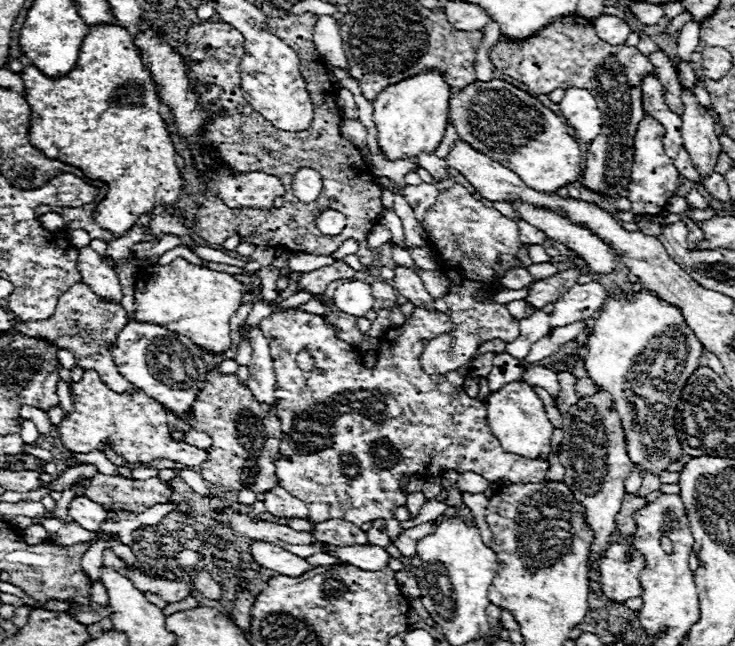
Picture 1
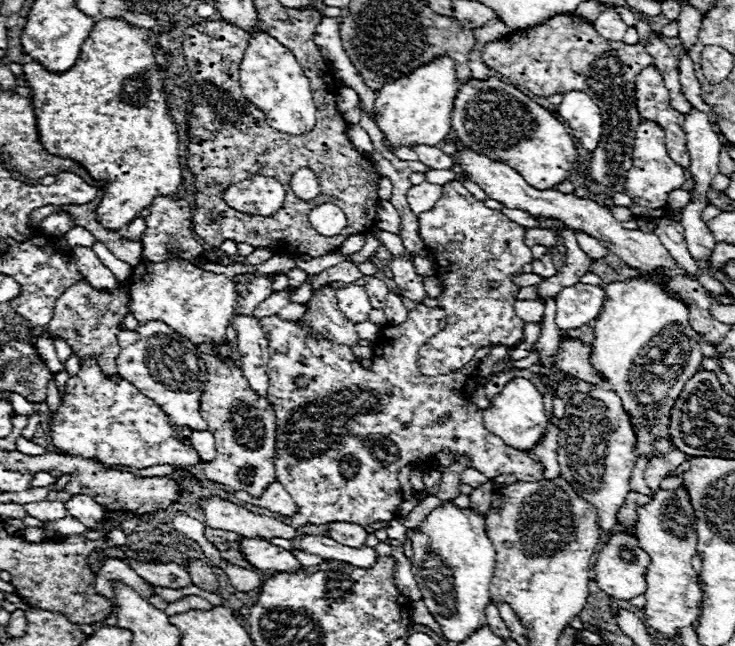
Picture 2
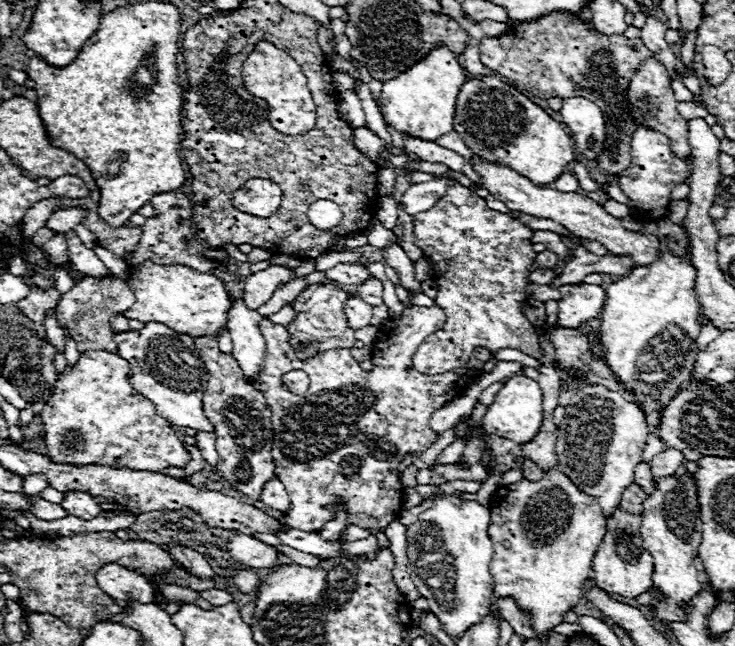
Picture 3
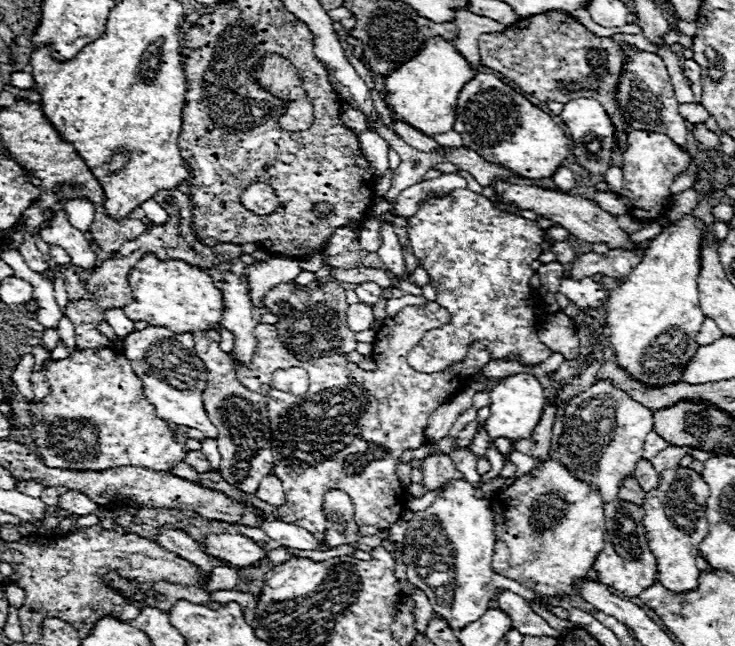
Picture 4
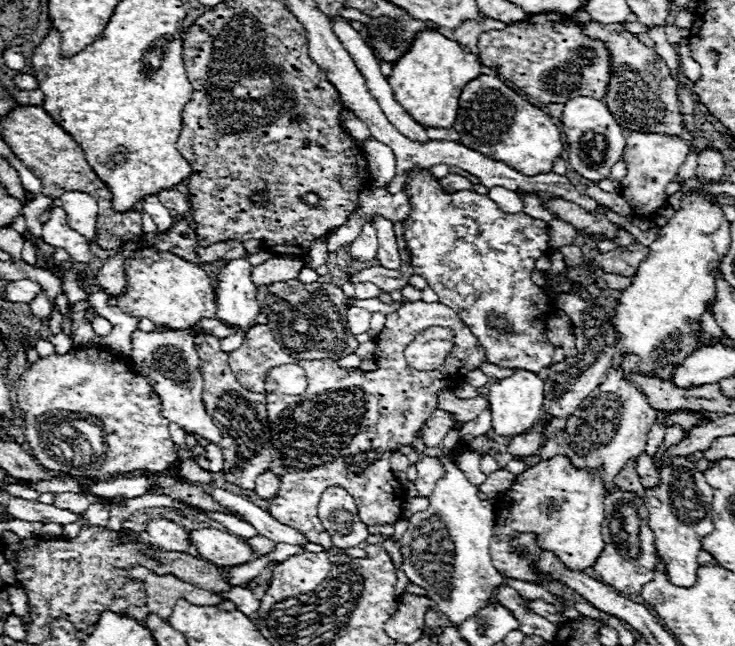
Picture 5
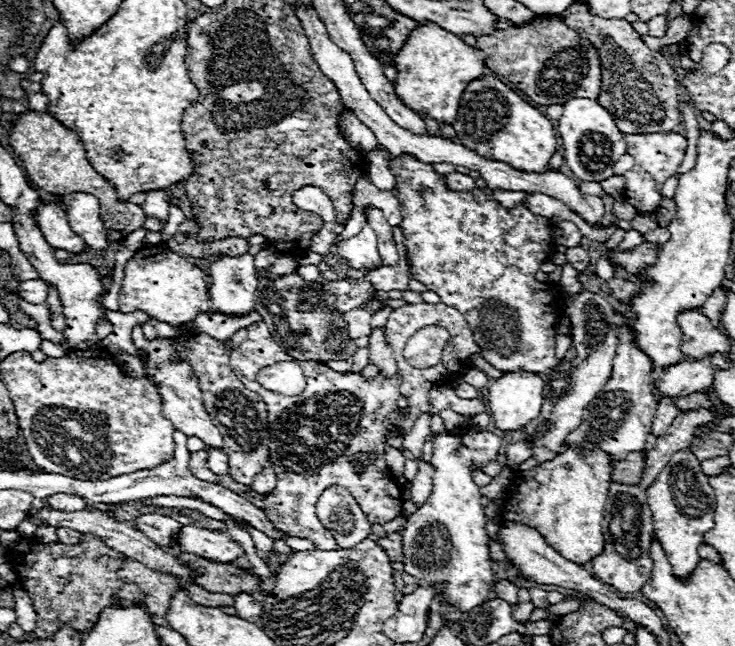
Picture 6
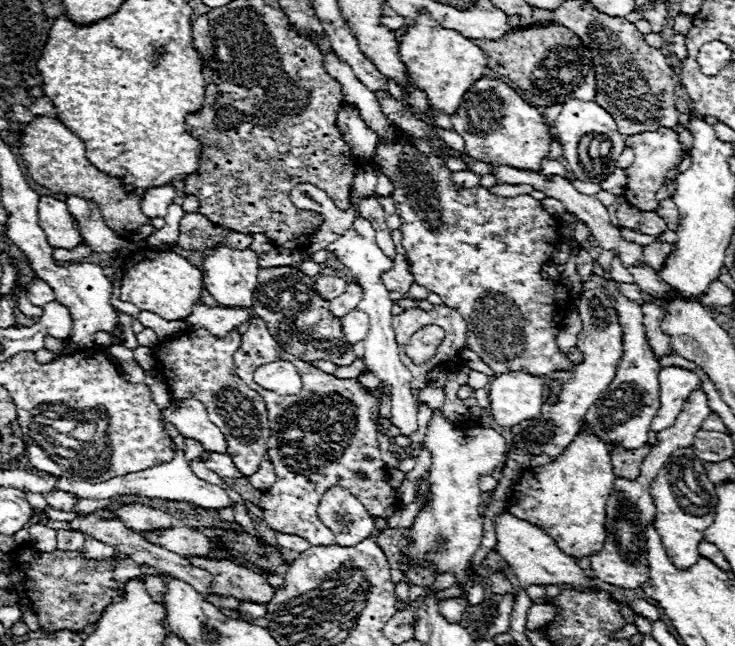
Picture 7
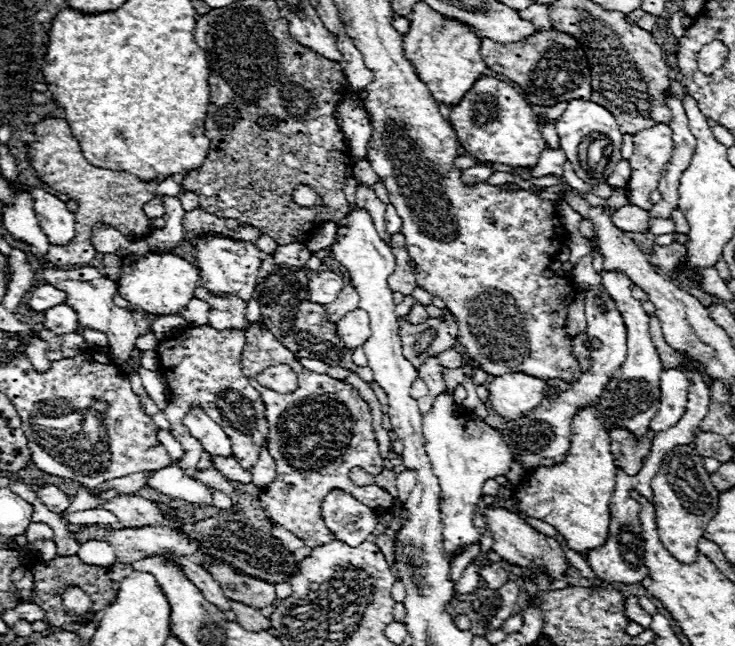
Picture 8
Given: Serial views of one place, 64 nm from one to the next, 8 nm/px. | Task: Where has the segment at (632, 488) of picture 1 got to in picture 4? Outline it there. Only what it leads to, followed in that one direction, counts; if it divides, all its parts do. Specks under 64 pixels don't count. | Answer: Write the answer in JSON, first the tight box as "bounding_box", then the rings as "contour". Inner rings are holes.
{"bounding_box":[644,430,668,460],"contour":[[[654,430],[648,434],[648,440],[644,442],[644,458],[652,460],[660,450],[664,450],[668,446],[668,442],[664,438],[660,438],[660,434],[656,434]]]}

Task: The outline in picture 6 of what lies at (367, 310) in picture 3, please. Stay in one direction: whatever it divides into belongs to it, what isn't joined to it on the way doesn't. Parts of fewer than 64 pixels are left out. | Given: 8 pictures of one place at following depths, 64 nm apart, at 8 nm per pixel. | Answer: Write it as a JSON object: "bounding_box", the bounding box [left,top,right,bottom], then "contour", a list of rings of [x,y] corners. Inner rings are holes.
{"bounding_box":[344,308,372,340],"contour":[[[354,308],[352,312],[346,312],[344,320],[348,324],[348,336],[352,336],[352,340],[368,336],[370,330],[372,330],[372,326],[370,326],[370,312],[366,312],[362,308]]]}

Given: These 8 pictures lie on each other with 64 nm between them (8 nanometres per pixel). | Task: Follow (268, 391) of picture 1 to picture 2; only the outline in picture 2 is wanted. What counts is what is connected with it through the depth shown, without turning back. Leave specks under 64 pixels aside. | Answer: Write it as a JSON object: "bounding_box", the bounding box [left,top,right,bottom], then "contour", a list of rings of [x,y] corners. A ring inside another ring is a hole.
{"bounding_box":[232,314,268,398],"contour":[[[236,314],[232,318],[232,328],[236,330],[242,372],[248,378],[250,388],[266,398],[266,388],[268,388],[268,374],[266,374],[268,342],[264,338],[264,332],[260,330],[258,318]]]}

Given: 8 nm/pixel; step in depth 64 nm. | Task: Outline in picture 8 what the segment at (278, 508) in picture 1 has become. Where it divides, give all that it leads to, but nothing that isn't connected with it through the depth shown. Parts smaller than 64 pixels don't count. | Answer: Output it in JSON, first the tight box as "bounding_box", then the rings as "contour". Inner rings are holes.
{"bounding_box":[252,444,276,488],"contour":[[[266,444],[260,448],[260,456],[256,460],[256,464],[252,466],[252,484],[264,488],[266,484],[270,484],[276,478],[276,464],[266,448]]]}

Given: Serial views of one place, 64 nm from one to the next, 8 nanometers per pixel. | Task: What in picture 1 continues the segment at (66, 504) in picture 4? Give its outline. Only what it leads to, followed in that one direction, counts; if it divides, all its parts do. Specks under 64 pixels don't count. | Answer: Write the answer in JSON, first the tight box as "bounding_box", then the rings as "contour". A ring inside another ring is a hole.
{"bounding_box":[68,496,108,532],"contour":[[[76,496],[68,506],[68,514],[74,522],[92,532],[98,532],[100,524],[108,518],[108,510],[86,496]]]}

